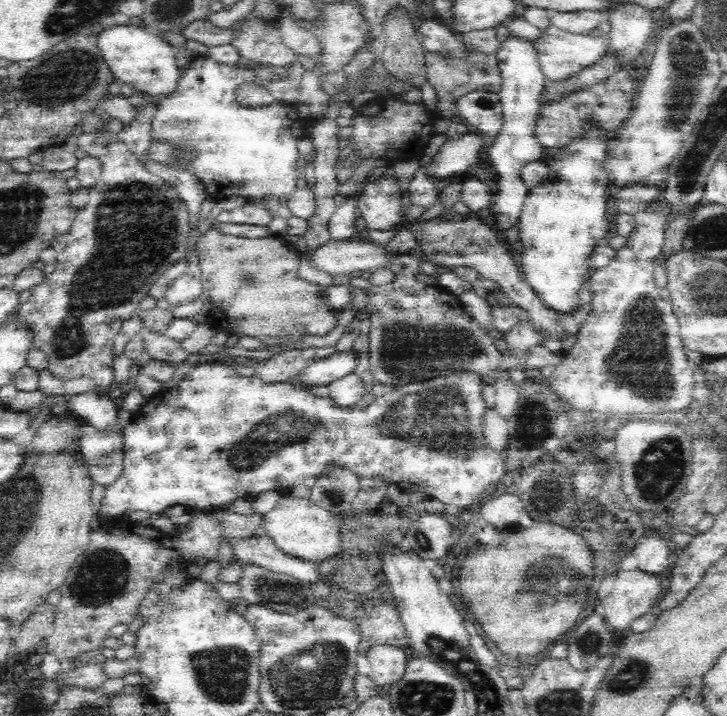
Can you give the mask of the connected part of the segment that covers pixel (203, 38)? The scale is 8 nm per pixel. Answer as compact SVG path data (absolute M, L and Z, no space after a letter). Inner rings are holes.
M208 18L194 20L181 32L187 40L196 40L208 47L232 44L234 40L234 24L228 28L220 28L210 24Z

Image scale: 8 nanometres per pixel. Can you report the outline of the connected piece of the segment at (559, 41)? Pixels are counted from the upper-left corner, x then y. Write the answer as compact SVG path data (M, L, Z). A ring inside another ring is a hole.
M552 24L543 30L539 38L533 42L537 50L540 68L546 81L550 83L568 80L574 74L580 74L582 70L593 65L605 52L602 36L594 37L591 34L574 34L566 32Z

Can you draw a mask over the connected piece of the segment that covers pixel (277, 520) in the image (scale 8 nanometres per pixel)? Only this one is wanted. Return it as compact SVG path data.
M283 492L273 509L261 519L261 527L266 534L276 543L278 549L288 556L318 563L341 552L342 533L337 516L312 504L309 497L292 498Z

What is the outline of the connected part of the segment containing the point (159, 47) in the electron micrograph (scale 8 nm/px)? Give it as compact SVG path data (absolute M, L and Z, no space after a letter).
M109 22L97 34L97 45L115 80L134 88L134 91L159 99L166 98L178 88L181 72L174 54L175 48L168 46L164 38L152 36L140 26L113 25Z

